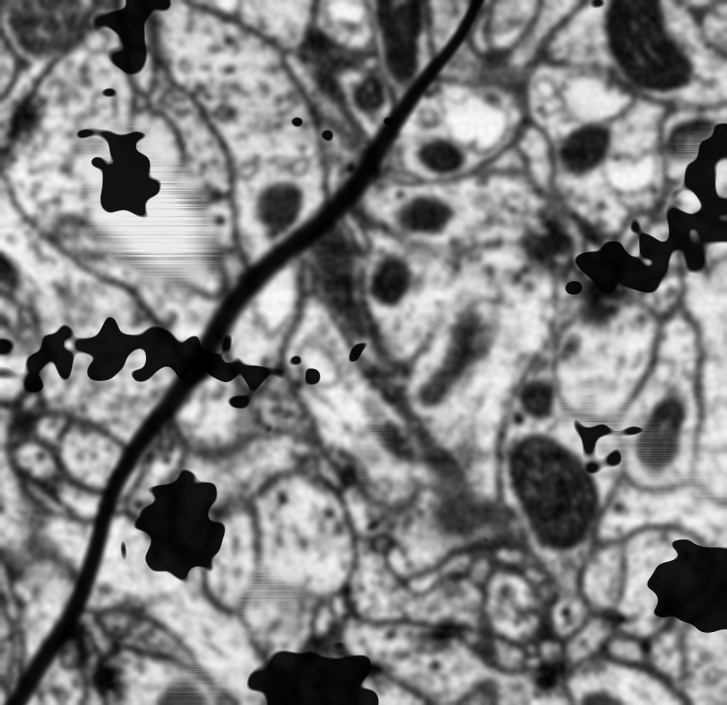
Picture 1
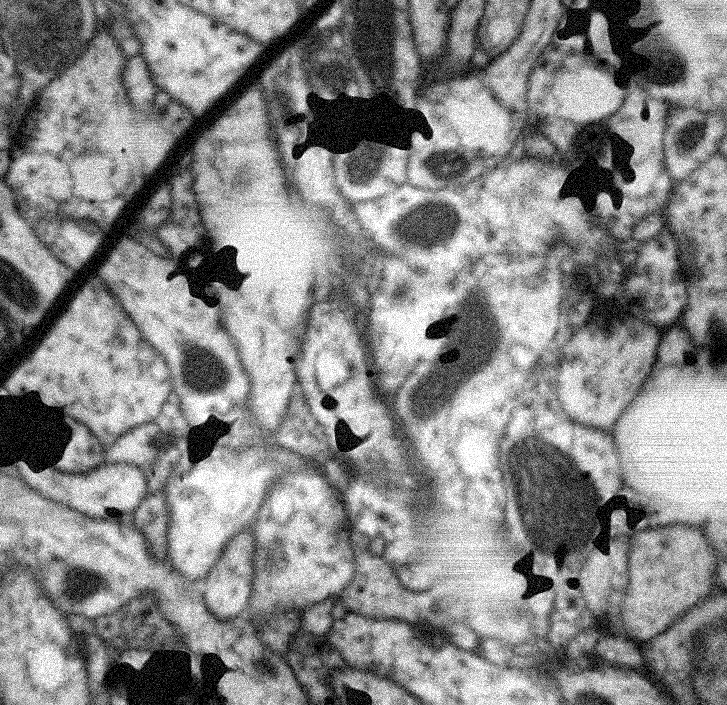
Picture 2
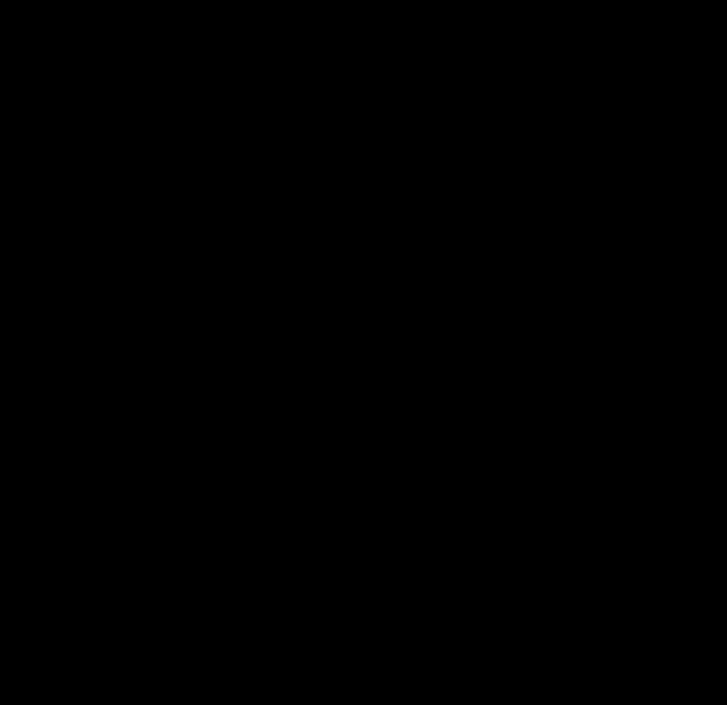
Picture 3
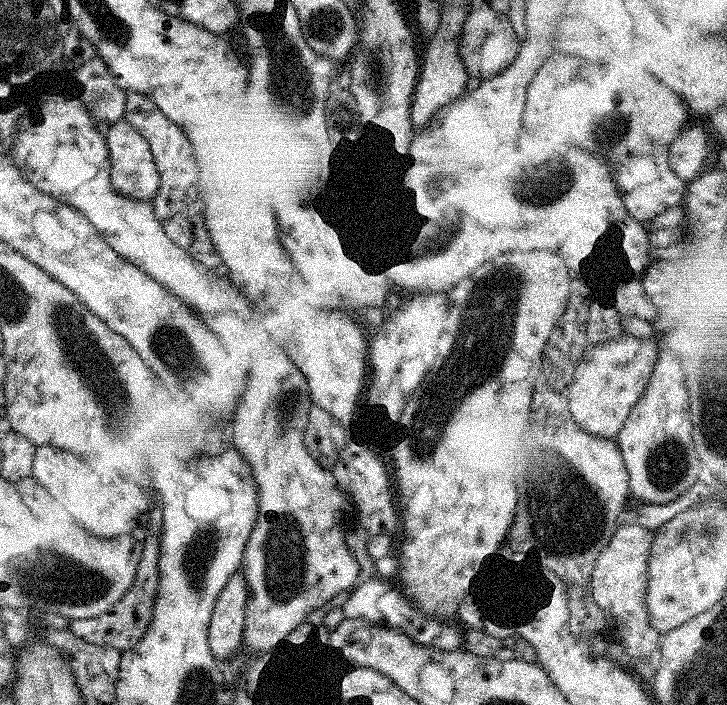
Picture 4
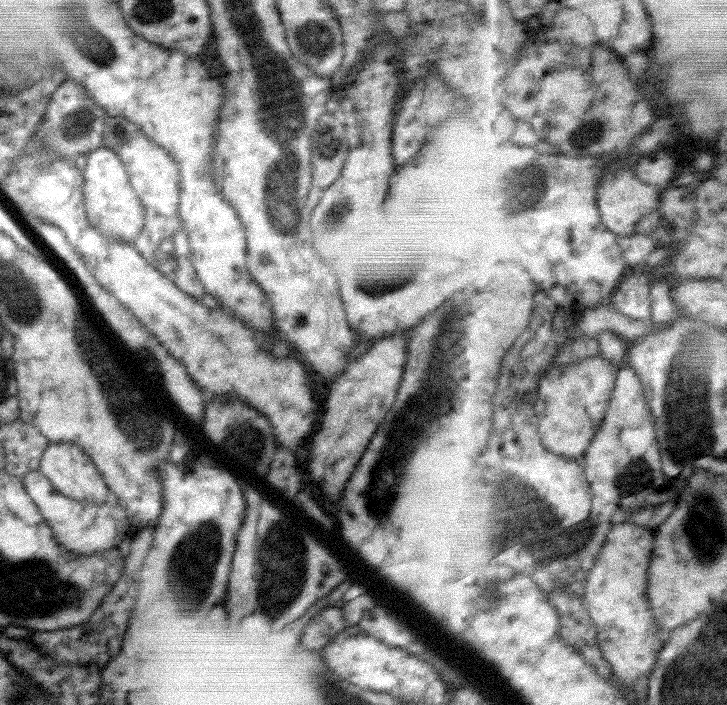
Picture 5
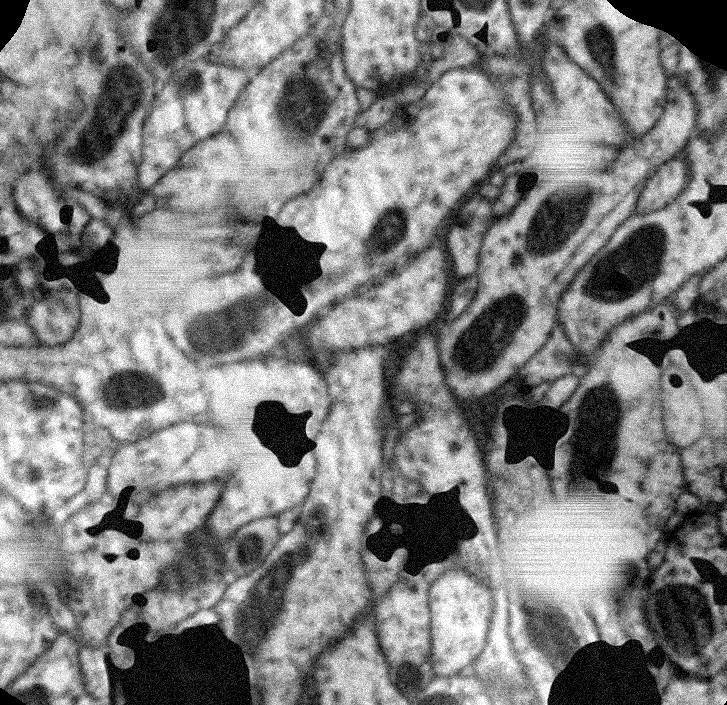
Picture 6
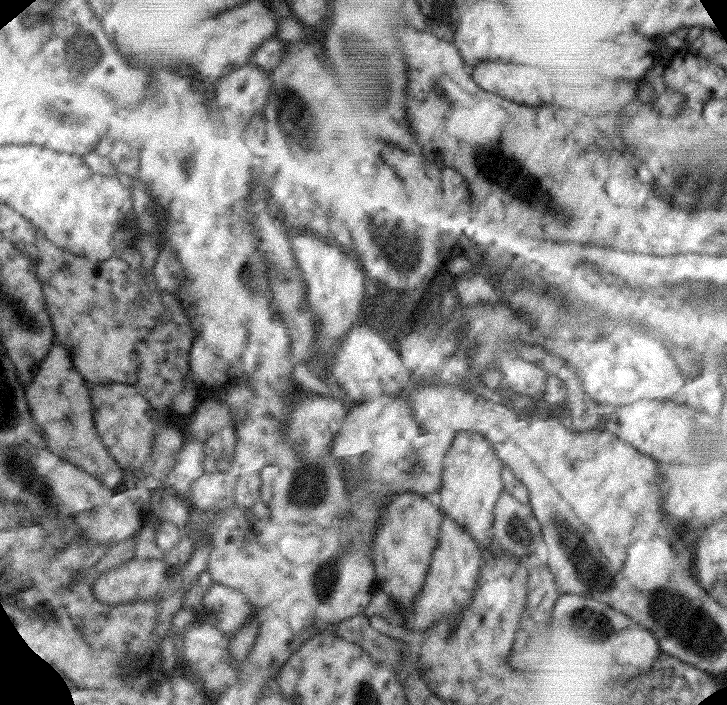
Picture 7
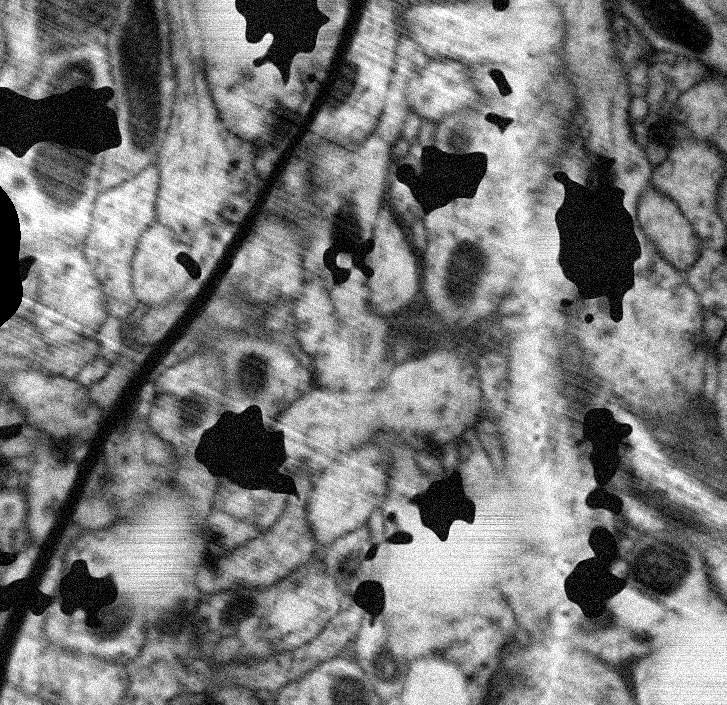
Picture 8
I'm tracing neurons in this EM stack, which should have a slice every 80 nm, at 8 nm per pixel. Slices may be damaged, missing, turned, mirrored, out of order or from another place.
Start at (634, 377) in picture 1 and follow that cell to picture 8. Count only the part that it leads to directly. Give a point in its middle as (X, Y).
(160, 265)

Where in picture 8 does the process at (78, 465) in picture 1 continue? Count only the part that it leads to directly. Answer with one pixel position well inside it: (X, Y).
(673, 237)

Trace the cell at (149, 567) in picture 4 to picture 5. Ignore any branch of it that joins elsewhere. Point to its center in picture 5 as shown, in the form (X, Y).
(99, 640)

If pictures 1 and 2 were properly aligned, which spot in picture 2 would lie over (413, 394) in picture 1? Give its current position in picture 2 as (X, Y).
(415, 393)

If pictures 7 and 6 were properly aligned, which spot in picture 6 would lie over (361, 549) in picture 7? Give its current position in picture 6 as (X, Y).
(172, 408)

